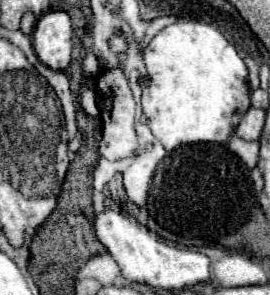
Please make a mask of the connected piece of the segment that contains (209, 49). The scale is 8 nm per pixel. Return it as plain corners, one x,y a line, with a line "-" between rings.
174,23
164,27
148,43
144,61
150,83
142,93
142,109
148,127
166,151
188,143
230,141
242,115
250,109
248,69
214,25

